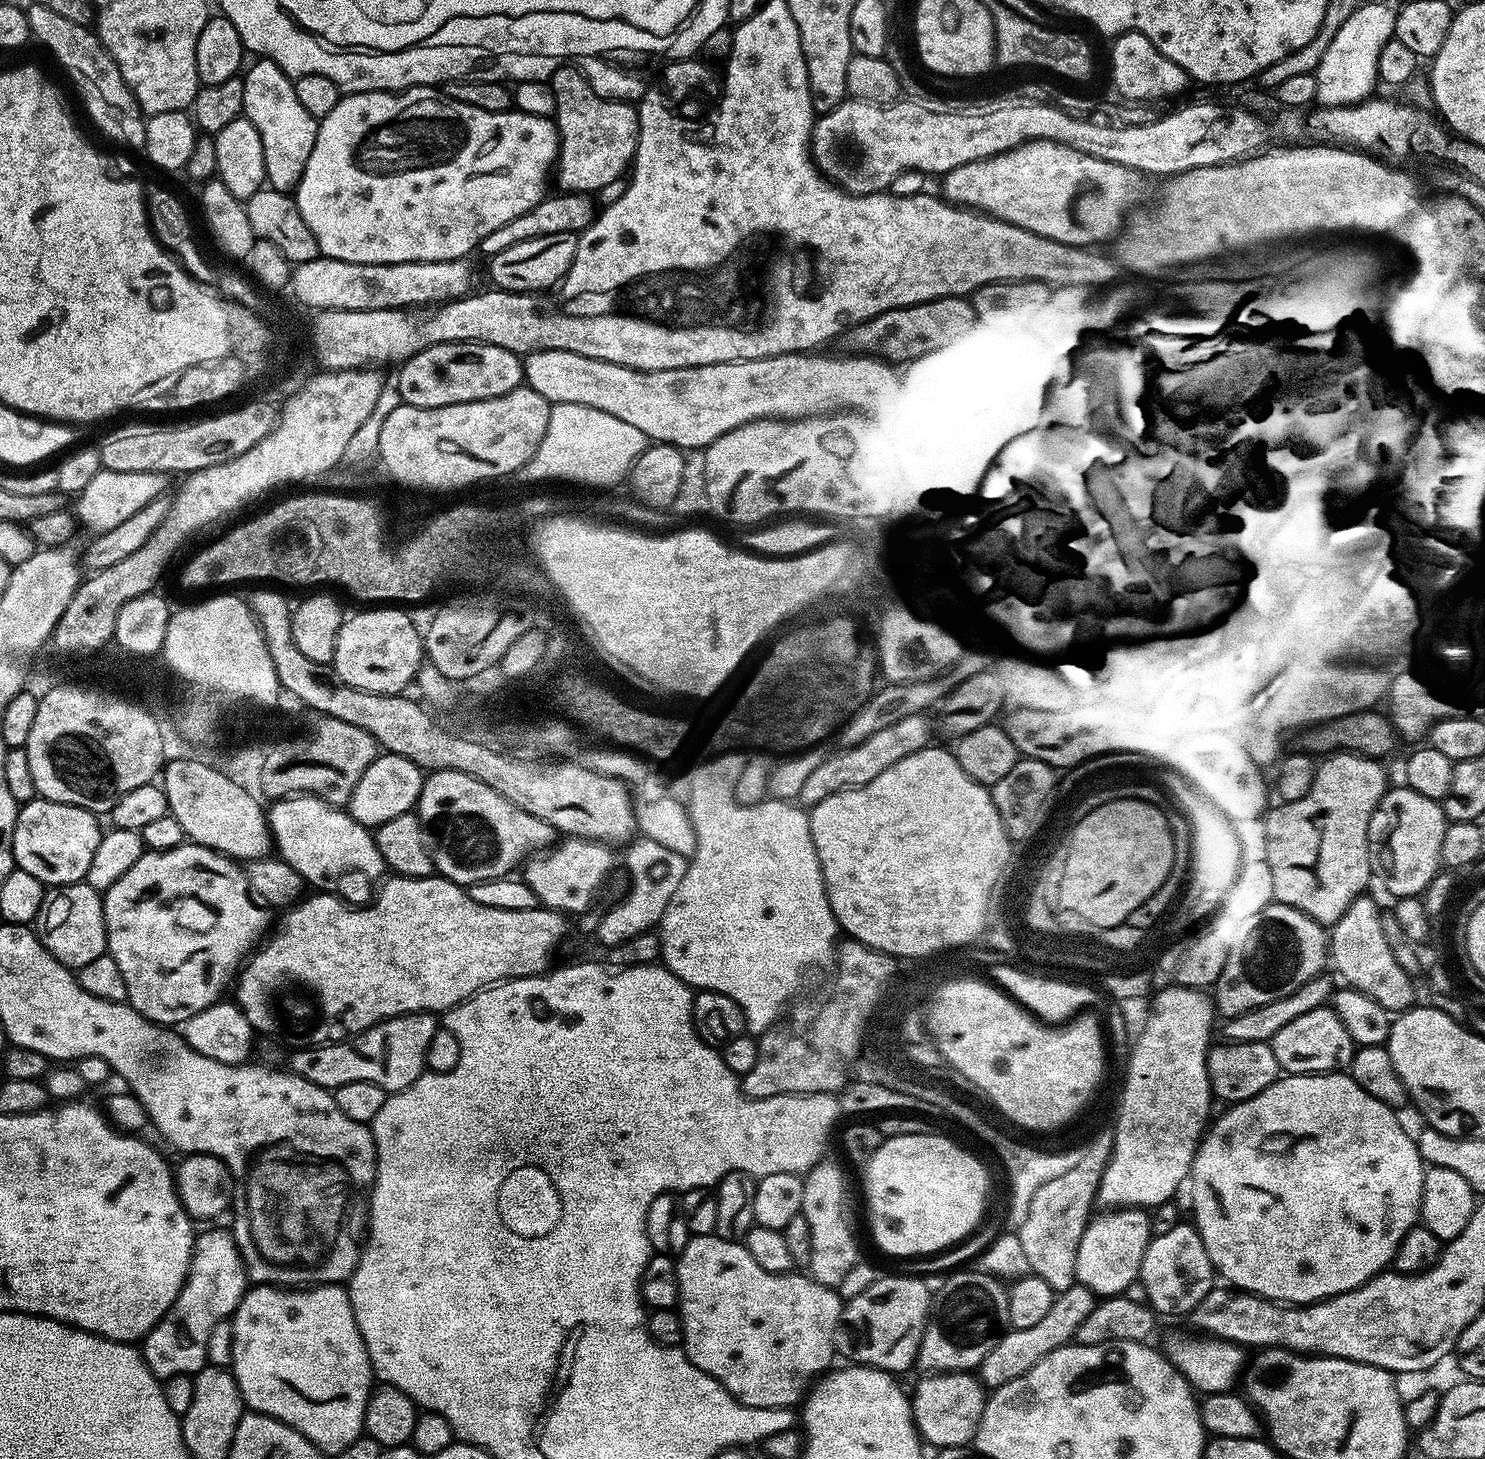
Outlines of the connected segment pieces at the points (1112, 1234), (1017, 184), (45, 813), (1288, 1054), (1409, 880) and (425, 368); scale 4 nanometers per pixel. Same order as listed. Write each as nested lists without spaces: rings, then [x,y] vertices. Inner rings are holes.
[[[1121,1208],[1103,1214],[1105,1216],[1097,1215],[1082,1234],[1074,1270],[1079,1287],[1089,1288],[1097,1292],[1097,1297],[1107,1298],[1127,1293],[1128,1287],[1137,1283],[1142,1258],[1146,1258],[1146,1250],[1153,1247],[1154,1237],[1151,1215],[1143,1208]]]
[[[1026,140],[1004,152],[970,160],[943,173],[942,196],[953,204],[969,206],[1039,236],[1063,244],[1092,246],[1095,240],[1104,240],[1108,235],[1111,237],[1123,225],[1129,211],[1128,203],[1140,196],[1140,179],[1141,173],[1134,168],[1094,158],[1069,144],[1060,144],[1057,140]]]
[[[43,798],[31,800],[16,813],[12,835],[12,859],[15,867],[34,874],[46,886],[79,884],[87,877],[94,850],[102,835],[97,813]]]
[[[1330,1006],[1308,1008],[1288,1020],[1270,1037],[1274,1058],[1289,1076],[1322,1076],[1325,1072],[1342,1072],[1352,1067],[1354,1045],[1342,1018]]]
[[[1408,786],[1389,791],[1386,797],[1386,809],[1392,815],[1392,829],[1388,832],[1388,841],[1384,844],[1384,849],[1379,849],[1378,864],[1384,867],[1384,884],[1393,892],[1393,897],[1403,898],[1406,896],[1420,896],[1427,893],[1428,888],[1437,876],[1442,872],[1442,861],[1444,859],[1443,846],[1446,838],[1449,819],[1444,814],[1441,801],[1431,800],[1422,794],[1413,791]]]
[[[450,342],[435,344],[424,348],[399,365],[394,387],[400,391],[403,403],[419,408],[441,408],[454,406],[462,402],[478,402],[486,398],[498,398],[510,390],[521,387],[524,380],[524,366],[521,357],[510,350],[502,350],[502,346],[489,344],[471,344],[470,342]]]

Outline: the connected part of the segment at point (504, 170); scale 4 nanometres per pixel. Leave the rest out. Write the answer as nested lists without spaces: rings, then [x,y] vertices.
[[[436,86],[405,88],[399,95],[394,92],[354,92],[341,95],[338,106],[334,106],[334,110],[330,110],[330,114],[326,114],[319,121],[314,150],[310,150],[306,170],[302,170],[302,178],[296,183],[294,199],[302,214],[302,222],[310,226],[310,234],[314,234],[322,256],[359,264],[462,260],[471,257],[471,252],[475,253],[479,249],[486,234],[498,230],[498,226],[506,226],[506,222],[518,218],[518,214],[526,214],[526,210],[530,210],[539,200],[544,199],[549,191],[548,180],[550,184],[558,153],[560,135],[556,129],[556,122],[555,119],[546,116],[535,116],[515,110],[478,110],[478,106],[466,106],[466,102],[458,102],[444,95]]]

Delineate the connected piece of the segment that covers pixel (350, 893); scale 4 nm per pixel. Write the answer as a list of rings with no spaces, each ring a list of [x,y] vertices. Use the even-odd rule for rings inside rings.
[[[297,794],[281,798],[271,807],[272,809],[270,807],[267,809],[266,821],[275,851],[280,851],[278,853],[280,860],[289,864],[307,883],[309,880],[310,883],[317,884],[320,887],[317,889],[335,894],[347,901],[349,905],[364,906],[373,899],[374,889],[381,879],[382,861],[375,835],[369,829],[362,827],[353,816],[348,815],[347,811],[319,800],[316,796]]]

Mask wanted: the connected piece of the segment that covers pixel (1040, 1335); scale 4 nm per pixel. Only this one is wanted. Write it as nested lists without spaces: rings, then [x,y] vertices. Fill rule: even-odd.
[[[1060,1302],[1053,1304],[1050,1314],[1046,1314],[1046,1318],[1042,1318],[1042,1322],[1038,1326],[1009,1331],[1007,1336],[1000,1339],[998,1346],[994,1346],[994,1350],[990,1350],[990,1354],[986,1354],[986,1358],[978,1369],[978,1379],[985,1389],[995,1390],[1006,1386],[1006,1382],[1026,1374],[1026,1370],[1030,1370],[1030,1366],[1037,1364],[1052,1349],[1059,1348],[1062,1342],[1073,1339],[1074,1329],[1082,1322],[1082,1318],[1086,1318],[1088,1308],[1082,1306],[1072,1316],[1071,1310],[1063,1308],[1062,1304]]]

